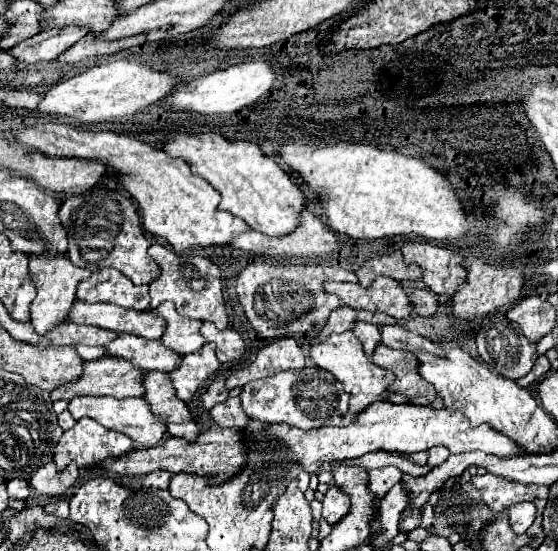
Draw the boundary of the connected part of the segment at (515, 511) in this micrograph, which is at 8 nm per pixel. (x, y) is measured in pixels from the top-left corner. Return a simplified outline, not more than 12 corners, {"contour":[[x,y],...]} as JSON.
{"contour":[[518,503],[508,511],[512,531],[526,533],[534,523],[534,503]]}

